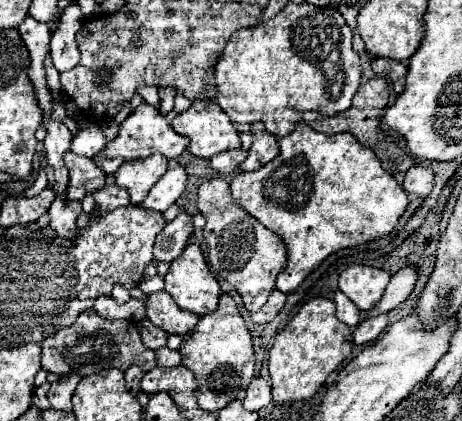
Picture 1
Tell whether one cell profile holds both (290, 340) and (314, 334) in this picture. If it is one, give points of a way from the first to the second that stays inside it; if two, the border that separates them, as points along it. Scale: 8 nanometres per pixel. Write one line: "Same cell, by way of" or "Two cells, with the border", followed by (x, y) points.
Same cell, by way of (302, 340)

